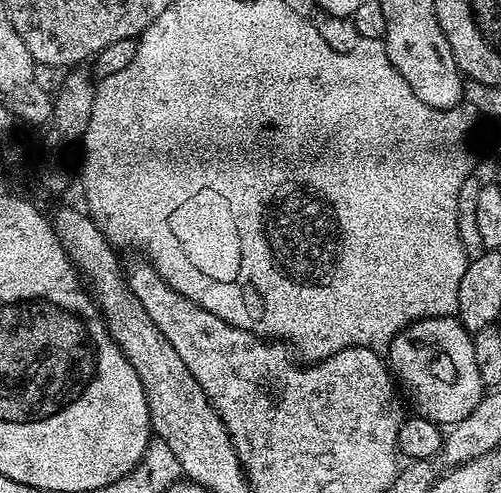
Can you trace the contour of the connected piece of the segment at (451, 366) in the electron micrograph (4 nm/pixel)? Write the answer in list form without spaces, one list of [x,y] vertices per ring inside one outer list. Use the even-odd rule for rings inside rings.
[[[456,315],[417,320],[404,328],[389,343],[387,363],[395,373],[400,387],[409,391],[409,396],[417,407],[414,409],[436,424],[452,426],[459,423],[471,414],[483,397],[473,336]]]

